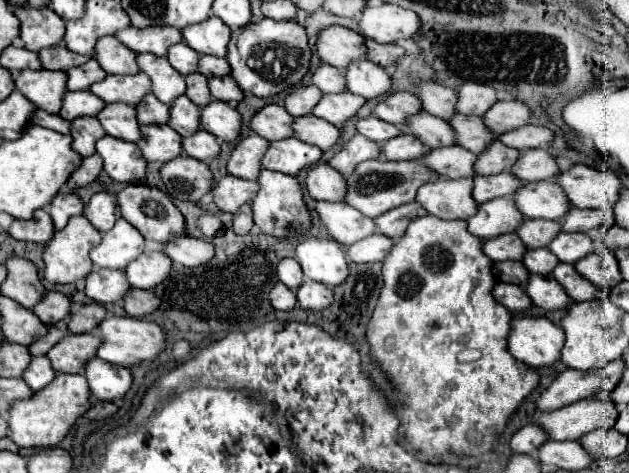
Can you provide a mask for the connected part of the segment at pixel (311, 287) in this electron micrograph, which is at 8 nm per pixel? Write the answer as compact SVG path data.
M305 280L301 288L297 288L297 300L301 308L307 310L323 310L333 300L333 290L315 280Z

